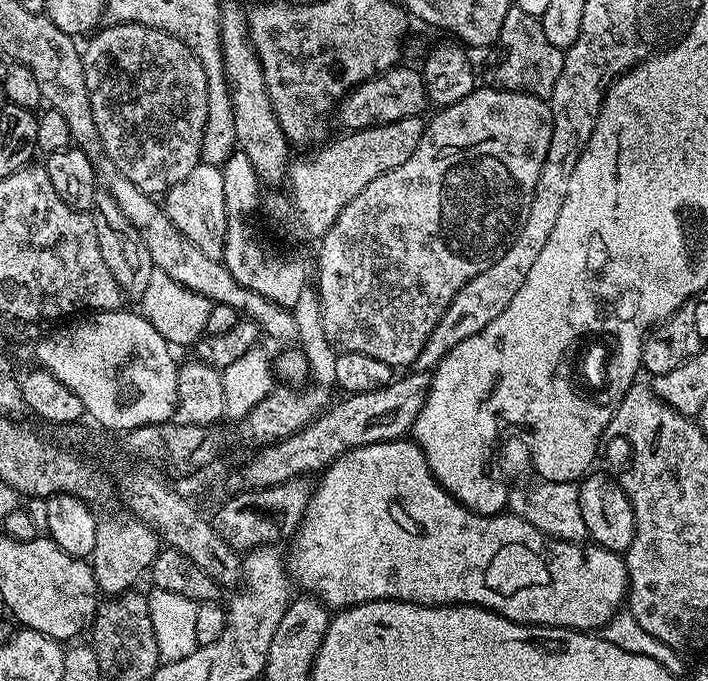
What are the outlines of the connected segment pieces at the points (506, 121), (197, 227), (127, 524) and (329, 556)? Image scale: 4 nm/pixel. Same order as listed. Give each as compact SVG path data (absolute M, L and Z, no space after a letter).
M495 86L477 87L462 102L454 102L449 108L441 108L433 120L424 125L422 142L414 149L414 154L402 162L402 166L394 166L394 170L384 172L362 194L358 194L338 214L334 226L319 241L320 257L314 268L314 288L320 291L320 328L324 331L324 340L337 353L353 352L354 354L370 354L370 358L378 358L386 362L393 370L400 370L403 364L411 365L414 350L424 344L424 338L436 324L436 319L450 306L454 294L462 290L470 278L482 274L482 270L490 270L498 258L514 242L514 238L522 230L526 222L526 214L530 214L530 202L534 202L534 186L538 186L538 178L542 174L542 162L546 162L546 150L550 150L552 137L552 105L547 99L531 96L528 92L506 92Z
M201 162L182 182L169 188L162 196L162 207L170 222L186 236L206 258L223 261L226 238L226 193L222 190L222 171L217 165Z
M120 516L97 519L98 534L94 538L94 550L90 557L92 573L97 589L105 597L121 596L137 587L140 579L145 579L154 558L159 554L162 541L149 524L135 518L123 520Z
M412 438L387 440L370 446L358 446L346 454L339 456L334 463L324 469L322 475L315 481L310 498L310 506L296 529L296 535L291 537L292 553L286 556L289 577L297 585L300 584L305 593L311 594L323 602L329 610L353 608L356 604L365 604L375 600L401 600L411 604L473 604L475 608L485 608L505 616L515 624L531 624L542 628L575 628L577 632L592 632L603 629L606 622L613 620L621 611L628 594L628 571L624 565L624 557L619 552L611 552L598 544L591 542L566 542L555 540L542 530L534 530L530 522L511 514L492 516L482 512L471 512L457 502L447 490L432 476L430 466L426 462L424 452Z

